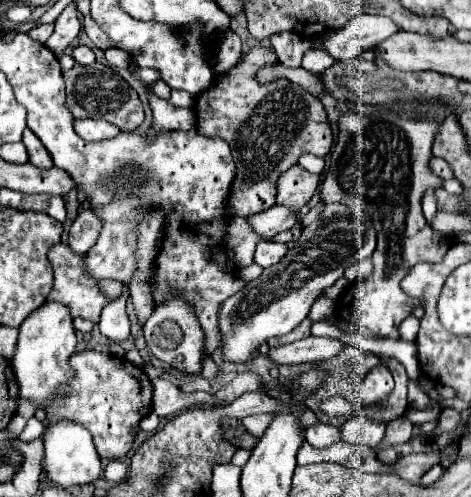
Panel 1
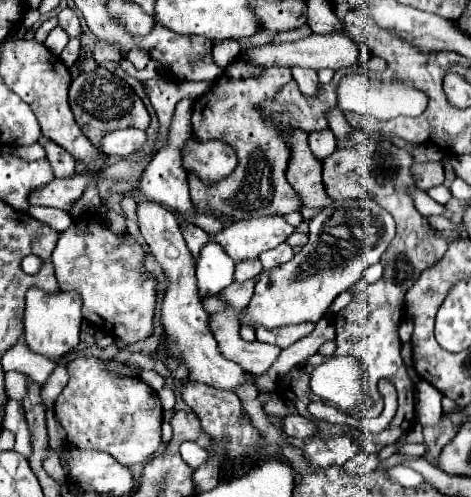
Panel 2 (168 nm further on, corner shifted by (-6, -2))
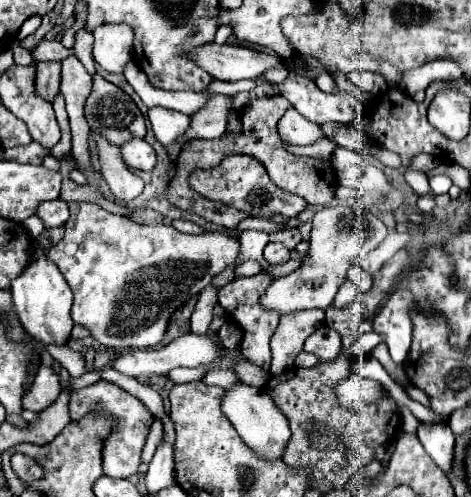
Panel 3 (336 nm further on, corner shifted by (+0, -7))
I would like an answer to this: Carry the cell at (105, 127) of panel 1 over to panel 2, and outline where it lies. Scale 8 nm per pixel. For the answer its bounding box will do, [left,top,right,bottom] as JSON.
[102,128,146,156]

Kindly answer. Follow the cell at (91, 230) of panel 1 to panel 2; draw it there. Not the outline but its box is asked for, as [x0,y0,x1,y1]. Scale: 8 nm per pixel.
[136,100,224,234]

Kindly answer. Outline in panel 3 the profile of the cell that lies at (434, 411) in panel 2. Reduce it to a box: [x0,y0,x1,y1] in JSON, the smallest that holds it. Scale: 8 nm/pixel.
[418,423,454,473]

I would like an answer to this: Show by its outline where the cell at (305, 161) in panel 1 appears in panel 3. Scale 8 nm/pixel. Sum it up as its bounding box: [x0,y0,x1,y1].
[278,109,324,145]

